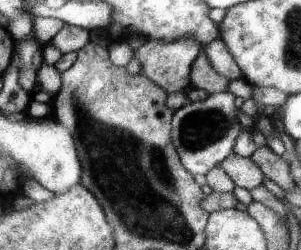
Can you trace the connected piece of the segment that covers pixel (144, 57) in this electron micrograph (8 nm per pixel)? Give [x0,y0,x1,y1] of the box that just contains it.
[135,40,203,95]

